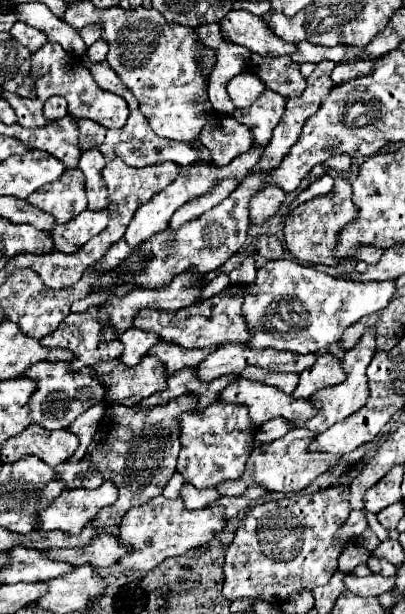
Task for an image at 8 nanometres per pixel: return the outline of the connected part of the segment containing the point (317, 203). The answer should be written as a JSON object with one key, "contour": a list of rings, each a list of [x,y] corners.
{"contour":[[[337,177],[331,193],[315,197],[311,201],[305,201],[289,213],[289,217],[285,221],[285,245],[291,251],[291,255],[297,261],[303,261],[303,263],[327,265],[327,267],[335,267],[339,271],[349,271],[351,265],[357,263],[357,261],[365,261],[367,265],[375,265],[381,259],[381,255],[385,253],[385,249],[379,249],[379,247],[373,247],[373,245],[361,245],[361,247],[355,249],[355,253],[351,253],[345,259],[335,257],[339,231],[343,227],[347,227],[357,217],[357,213],[359,211],[355,209],[353,201],[351,201],[351,183],[343,177]]]}

